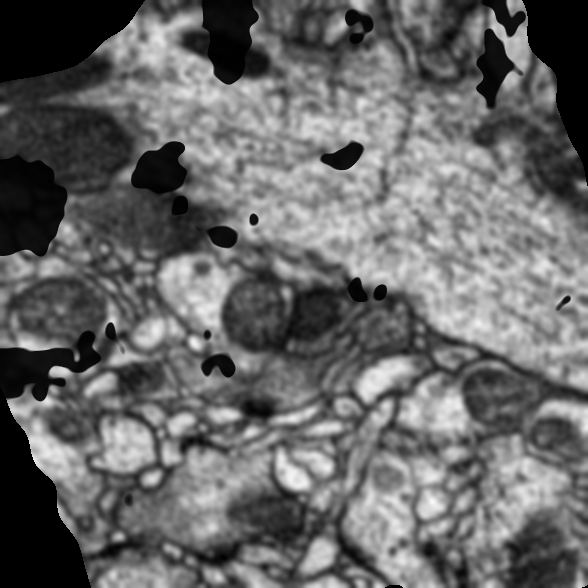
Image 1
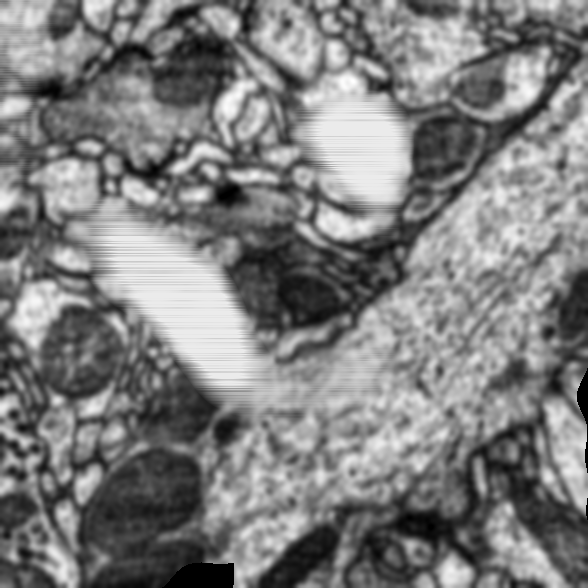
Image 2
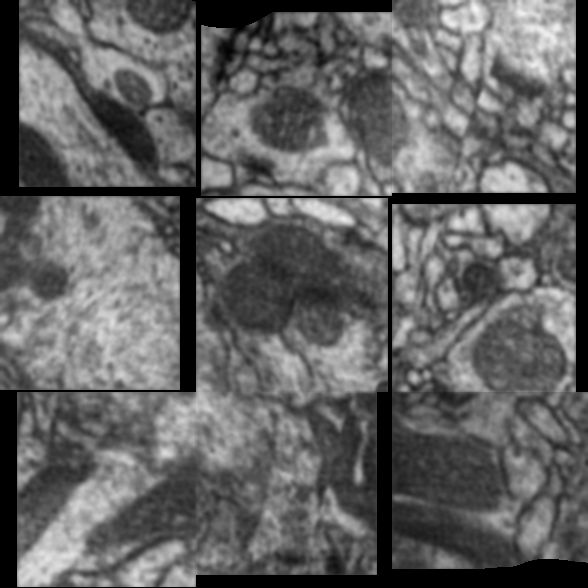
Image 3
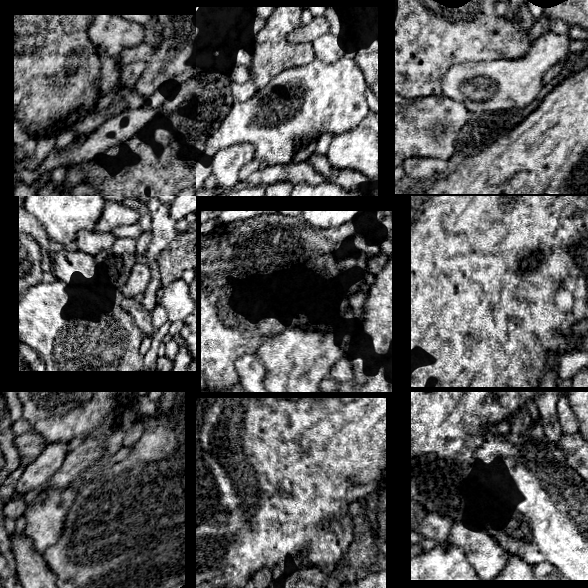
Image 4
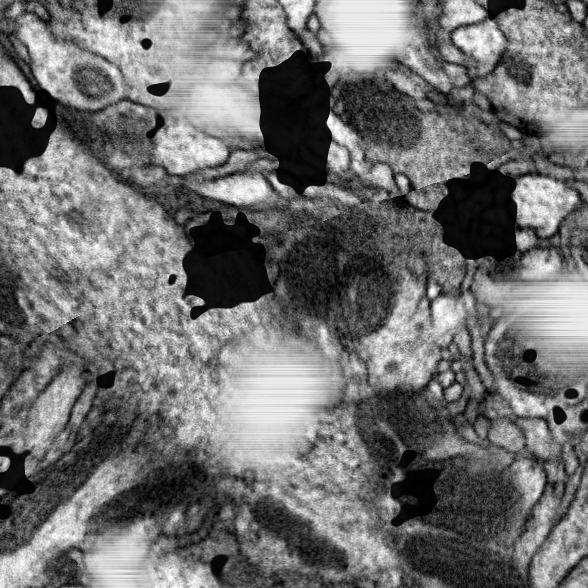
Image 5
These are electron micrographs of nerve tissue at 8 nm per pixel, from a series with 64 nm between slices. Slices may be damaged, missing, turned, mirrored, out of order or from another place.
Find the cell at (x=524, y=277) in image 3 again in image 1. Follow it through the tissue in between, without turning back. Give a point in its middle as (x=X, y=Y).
(x=106, y=381)

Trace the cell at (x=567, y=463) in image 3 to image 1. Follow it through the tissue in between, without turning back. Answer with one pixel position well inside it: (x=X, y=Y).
(x=0, y=260)

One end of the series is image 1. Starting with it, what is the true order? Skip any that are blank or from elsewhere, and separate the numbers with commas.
1, 2, 5, 4, 3

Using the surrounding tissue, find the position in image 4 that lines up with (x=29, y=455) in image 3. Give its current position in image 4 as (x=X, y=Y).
(x=569, y=444)

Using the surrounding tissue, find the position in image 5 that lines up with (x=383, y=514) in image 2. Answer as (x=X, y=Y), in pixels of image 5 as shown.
(x=208, y=483)

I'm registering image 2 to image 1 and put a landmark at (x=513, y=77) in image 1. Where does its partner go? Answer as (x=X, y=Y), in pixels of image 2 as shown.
(x=564, y=420)

